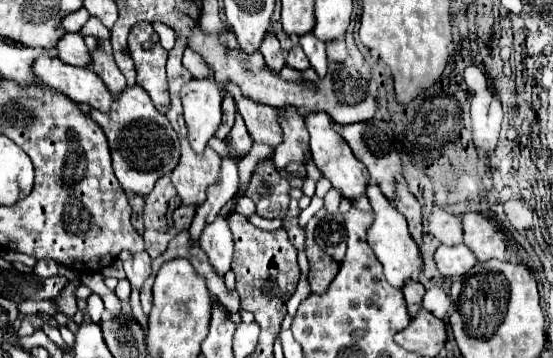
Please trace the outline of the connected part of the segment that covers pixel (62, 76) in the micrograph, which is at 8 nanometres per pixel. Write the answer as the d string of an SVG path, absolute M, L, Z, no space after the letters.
M39 55L33 63L33 71L47 87L59 89L77 103L89 103L99 111L107 111L111 105L113 95L91 69L67 65L59 57Z

